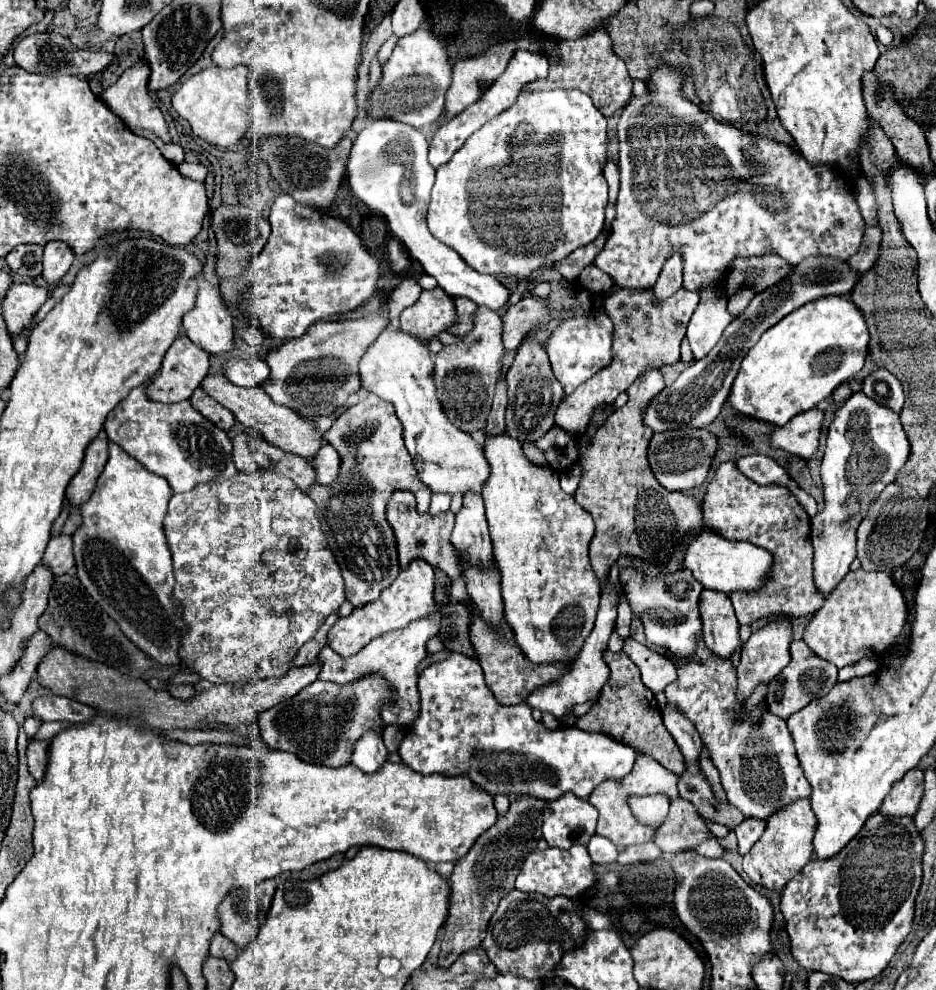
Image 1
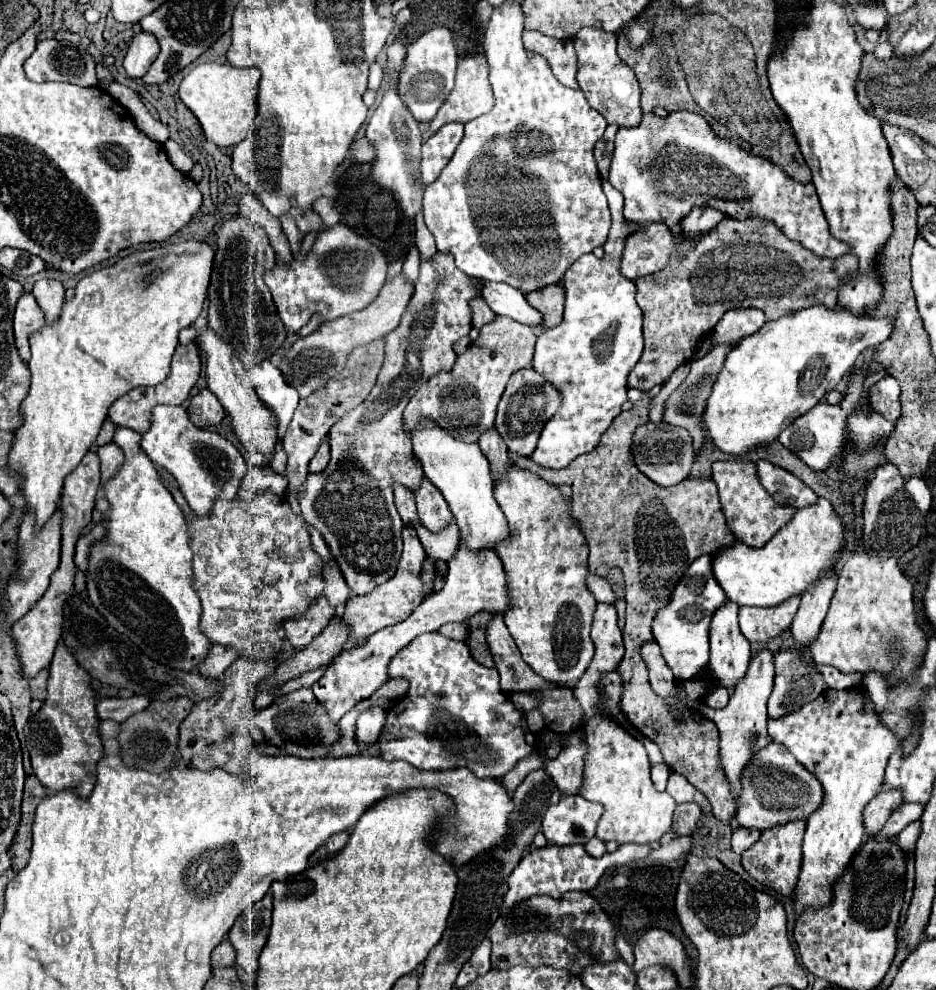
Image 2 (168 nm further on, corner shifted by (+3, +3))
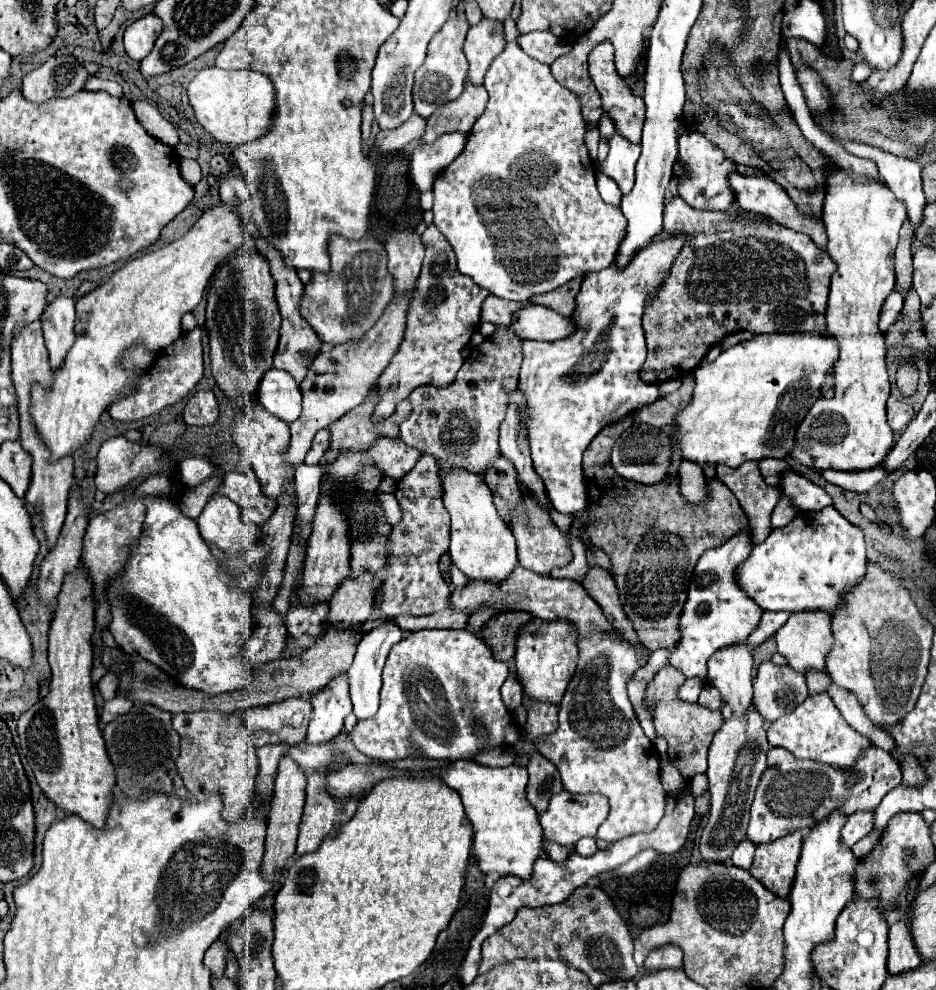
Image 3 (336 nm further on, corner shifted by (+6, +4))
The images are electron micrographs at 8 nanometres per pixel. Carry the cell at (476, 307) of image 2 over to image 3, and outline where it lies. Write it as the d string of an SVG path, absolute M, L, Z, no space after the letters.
M489 294L481 306L481 322L491 322L491 324L511 324L513 312L523 308L527 304L517 304L509 300L501 300L493 294Z

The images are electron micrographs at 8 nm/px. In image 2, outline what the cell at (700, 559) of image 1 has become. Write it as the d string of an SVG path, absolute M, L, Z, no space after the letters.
M828 499L798 509L788 525L784 525L764 547L752 549L736 543L714 553L712 571L728 599L752 607L774 607L790 597L802 595L808 587L820 583L828 569L848 553L848 531Z

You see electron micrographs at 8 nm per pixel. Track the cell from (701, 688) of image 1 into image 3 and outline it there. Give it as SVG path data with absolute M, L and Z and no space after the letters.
M875 746L861 756L857 770L863 774L863 778L857 786L847 788L845 776L837 768L813 760L797 760L785 748L771 748L767 752L767 770L759 780L751 804L747 838L755 844L777 840L789 832L813 826L835 808L841 808L847 814L857 810L875 810L881 798L901 782L901 768L895 764L891 754Z

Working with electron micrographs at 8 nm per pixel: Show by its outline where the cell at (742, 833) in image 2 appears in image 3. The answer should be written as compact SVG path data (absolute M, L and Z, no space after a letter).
M745 838L741 844L737 844L731 860L733 860L735 866L739 866L739 868L743 868L743 870L749 870L751 860L753 860L753 852L755 852L755 844Z

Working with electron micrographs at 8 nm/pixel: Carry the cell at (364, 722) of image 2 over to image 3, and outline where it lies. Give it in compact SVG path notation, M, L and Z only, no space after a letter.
M387 622L375 630L371 630L369 634L363 636L363 640L359 642L357 646L357 654L355 654L355 660L349 668L349 688L351 688L351 702L353 702L353 714L359 718L359 720L367 720L371 716L375 716L377 708L379 708L379 690L381 690L381 670L383 670L383 664L387 660L387 654L391 650L393 644L397 644L399 640L403 638L403 632Z

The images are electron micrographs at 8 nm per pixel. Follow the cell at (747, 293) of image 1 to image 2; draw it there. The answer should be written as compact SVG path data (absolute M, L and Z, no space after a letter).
M732 309L728 311L722 319L720 325L716 325L714 329L714 339L708 347L708 351L712 351L716 345L722 343L736 343L752 333L756 333L762 325L766 323L764 313L760 313L758 309Z

